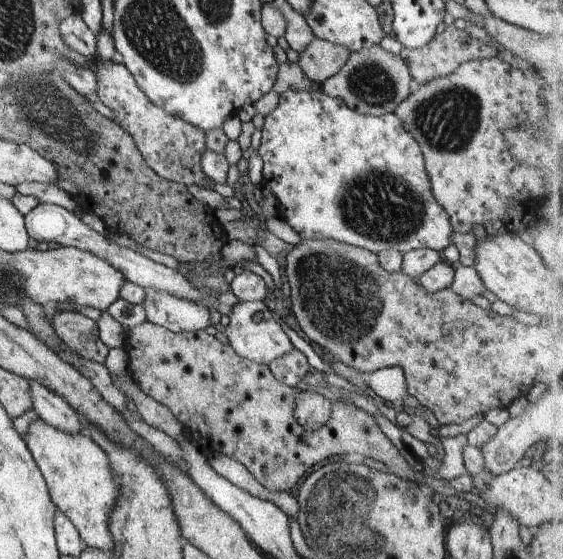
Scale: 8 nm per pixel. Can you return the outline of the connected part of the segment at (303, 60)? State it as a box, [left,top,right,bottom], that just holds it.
[299,38,350,86]

